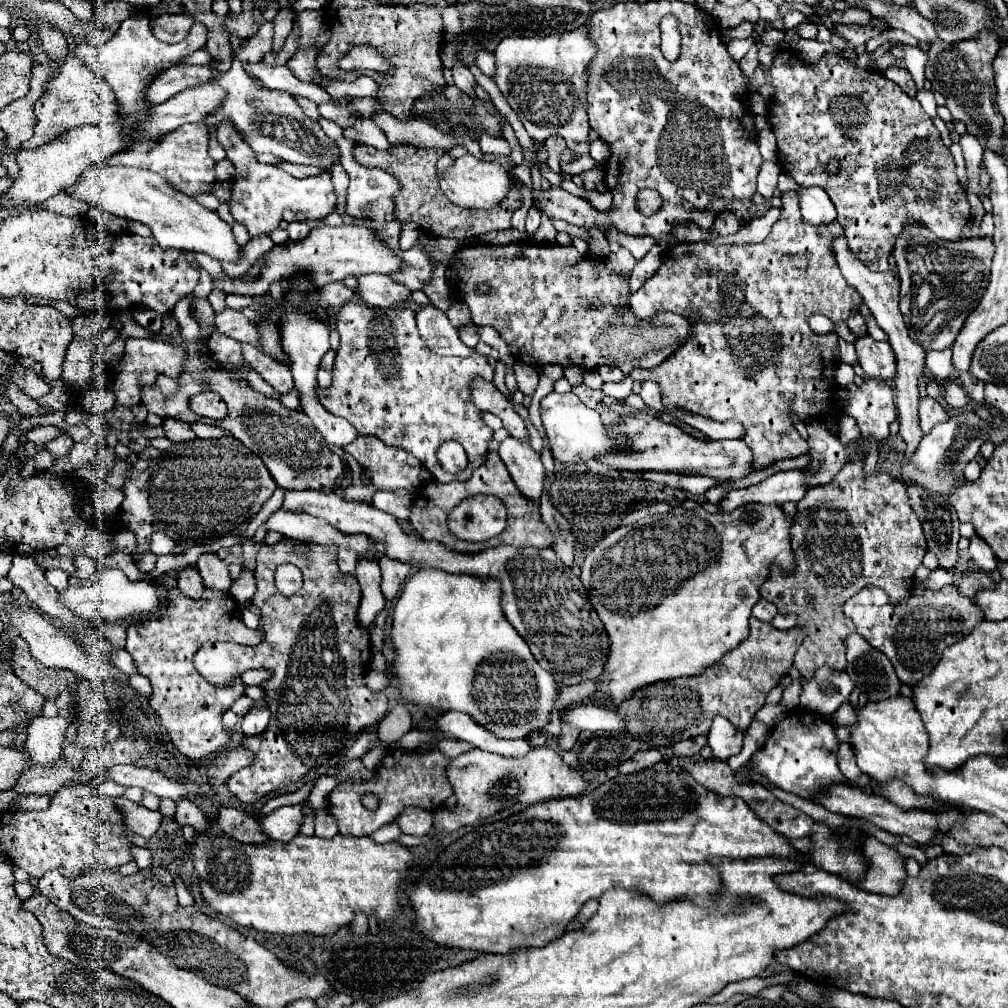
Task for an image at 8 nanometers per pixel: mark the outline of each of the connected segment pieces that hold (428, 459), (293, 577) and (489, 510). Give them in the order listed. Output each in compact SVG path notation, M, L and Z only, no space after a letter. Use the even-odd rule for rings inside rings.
M349 302L335 315L335 327L341 335L341 343L333 365L333 383L327 389L315 387L315 393L319 395L323 407L333 415L351 421L359 435L375 435L387 445L397 445L413 453L437 481L467 481L473 469L481 467L487 459L489 441L493 437L493 431L481 419L481 411L475 407L475 403L471 403L471 381L477 377L493 381L493 367L487 363L487 359L483 355L439 357L431 353L419 335L415 311L410 308L367 307L360 302ZM447 439L455 439L463 445L469 457L469 471L447 473L439 465L437 447Z
M281 564L276 569L275 584L280 593L291 596L302 587L302 573L292 564Z
M479 495L461 501L449 515L449 531L465 541L487 541L505 529L507 509L501 499Z

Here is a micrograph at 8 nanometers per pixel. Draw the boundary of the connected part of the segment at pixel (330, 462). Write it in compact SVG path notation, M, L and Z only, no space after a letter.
M195 297L191 303L193 317L197 319L201 327L201 337L193 343L183 343L185 349L185 365L183 373L179 375L177 383L179 389L173 395L163 395L157 385L149 385L141 389L141 403L147 407L147 411L165 417L175 417L189 423L197 422L197 414L191 411L187 401L189 397L201 390L211 389L217 395L223 397L223 401L229 407L229 413L225 419L221 419L217 425L227 429L235 439L239 439L247 449L255 451L269 469L271 477L281 489L315 489L315 491L333 491L333 485L337 479L347 473L343 461L333 451L327 451L327 445L323 443L323 437L319 431L315 431L315 425L303 411L291 411L287 409L279 399L267 397L259 391L255 391L243 377L239 377L235 371L243 365L247 365L241 343L215 331L213 323L213 309L207 299Z

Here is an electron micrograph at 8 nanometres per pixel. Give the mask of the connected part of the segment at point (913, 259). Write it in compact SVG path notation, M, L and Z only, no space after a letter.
M919 223L901 231L893 251L901 277L899 305L911 339L925 351L943 351L953 345L963 321L977 307L989 283L989 265L993 253L995 247L991 239L941 241Z

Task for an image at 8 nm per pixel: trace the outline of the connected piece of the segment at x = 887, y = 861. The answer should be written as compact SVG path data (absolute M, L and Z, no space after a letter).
M865 837L863 853L871 861L871 865L857 887L869 893L897 895L903 887L903 879L907 879L905 859L897 853L897 849L877 841L875 837Z

